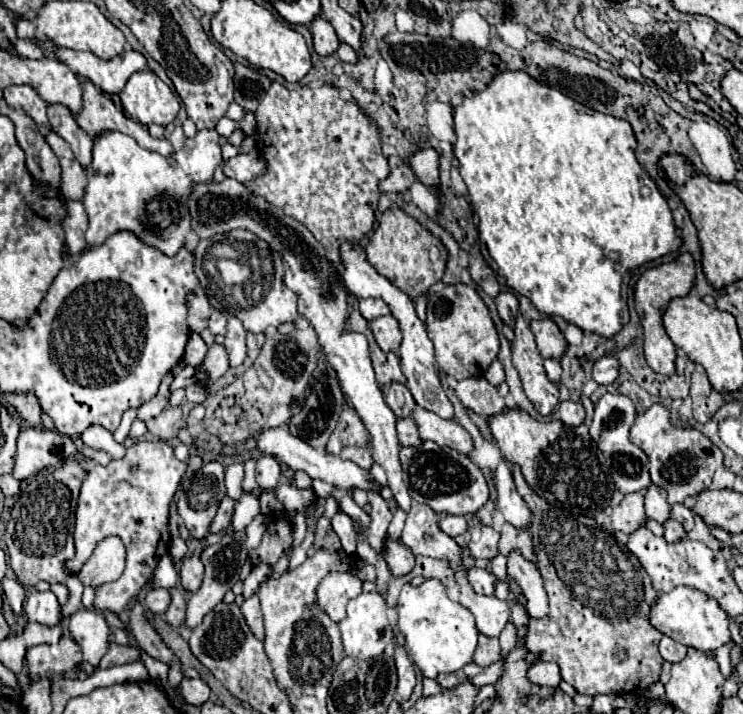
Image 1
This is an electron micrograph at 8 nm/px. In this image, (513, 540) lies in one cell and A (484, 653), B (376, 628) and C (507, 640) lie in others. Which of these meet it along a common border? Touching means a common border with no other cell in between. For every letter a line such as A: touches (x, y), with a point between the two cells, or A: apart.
A: apart
B: apart
C: apart

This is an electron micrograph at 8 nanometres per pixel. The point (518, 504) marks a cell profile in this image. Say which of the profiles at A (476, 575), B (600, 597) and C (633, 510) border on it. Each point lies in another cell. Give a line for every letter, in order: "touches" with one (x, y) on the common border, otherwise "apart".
A: apart
B: touches (520, 495)
C: apart

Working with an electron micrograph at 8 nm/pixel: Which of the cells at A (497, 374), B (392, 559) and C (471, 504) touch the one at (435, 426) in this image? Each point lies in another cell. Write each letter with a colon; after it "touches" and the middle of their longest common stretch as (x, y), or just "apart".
A: apart
B: apart
C: touches (445, 447)

